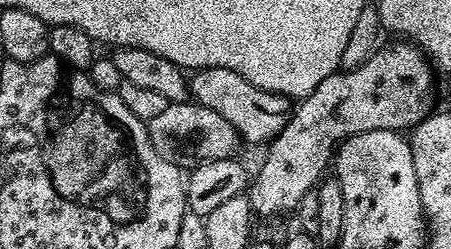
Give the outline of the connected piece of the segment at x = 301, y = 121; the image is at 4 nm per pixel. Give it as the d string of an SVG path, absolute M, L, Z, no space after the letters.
M402 39L393 43L375 49L353 69L331 71L316 91L297 102L290 122L269 142L258 178L249 186L250 208L257 216L297 210L300 199L323 180L322 172L327 172L343 139L381 129L406 131L430 116L435 108L431 62L418 46Z

